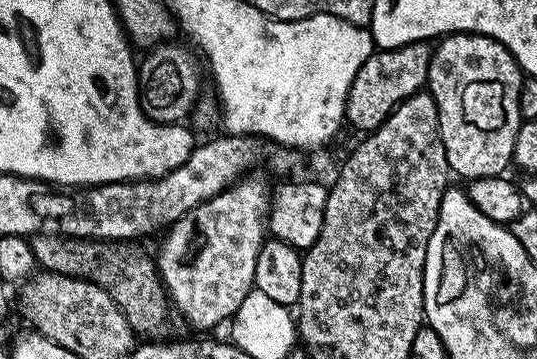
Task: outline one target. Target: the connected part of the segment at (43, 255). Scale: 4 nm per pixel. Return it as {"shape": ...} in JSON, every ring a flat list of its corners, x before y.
{"shape":[[35,235,30,238,36,266,48,273,86,278,100,285,123,309,132,331,143,339,163,339,171,329,173,306,167,289,159,278,156,258,145,253,137,243,126,241,80,241,77,237]]}

